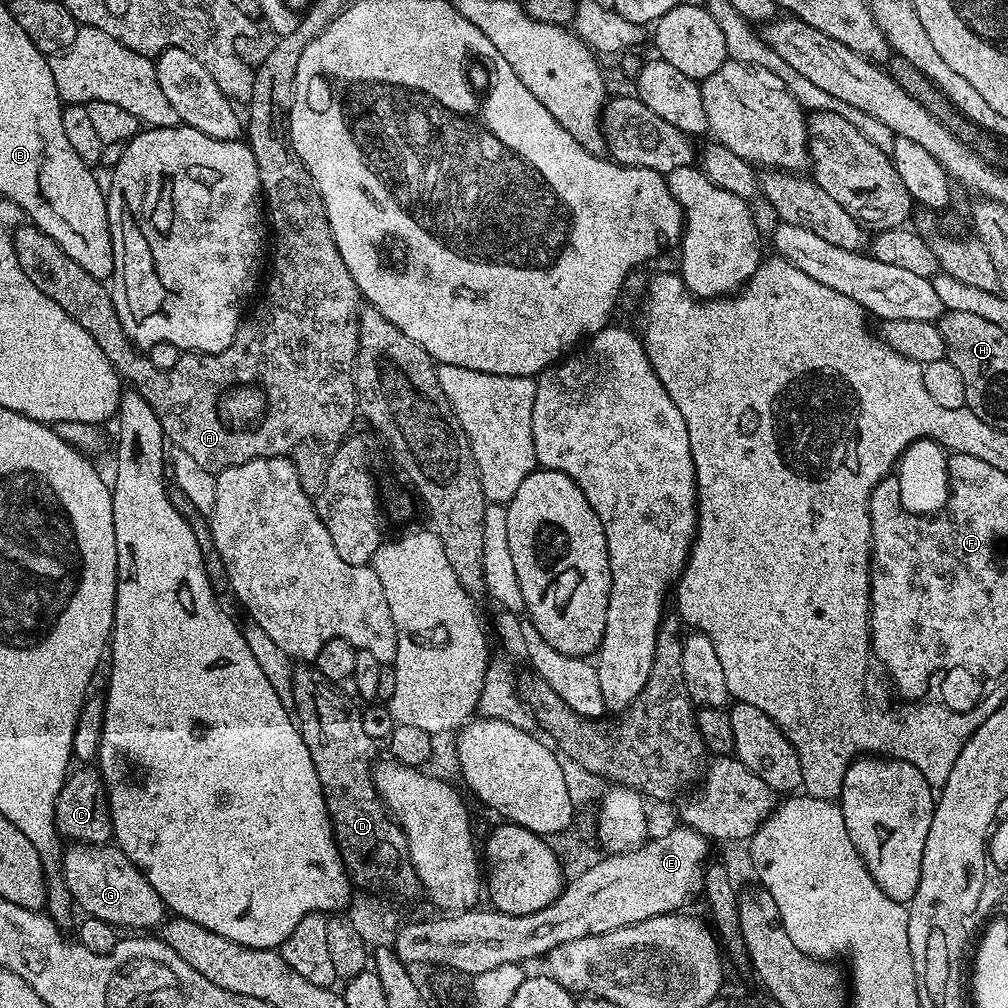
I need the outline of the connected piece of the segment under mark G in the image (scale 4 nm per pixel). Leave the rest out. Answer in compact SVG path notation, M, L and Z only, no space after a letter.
M73 843L64 848L63 887L68 887L67 895L87 915L102 918L102 922L115 924L117 929L136 928L132 930L159 929L166 919L166 909L158 890L150 886L140 868L122 849L106 844Z

